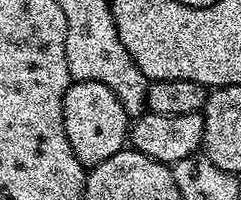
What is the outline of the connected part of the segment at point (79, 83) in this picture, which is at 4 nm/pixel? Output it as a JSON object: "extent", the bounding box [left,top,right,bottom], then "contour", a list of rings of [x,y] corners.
{"extent":[64,80,130,170],"contour":[[[77,80],[68,85],[64,95],[64,125],[74,158],[88,170],[125,151],[130,140],[130,113],[124,109],[114,90],[102,86],[97,80]]]}

